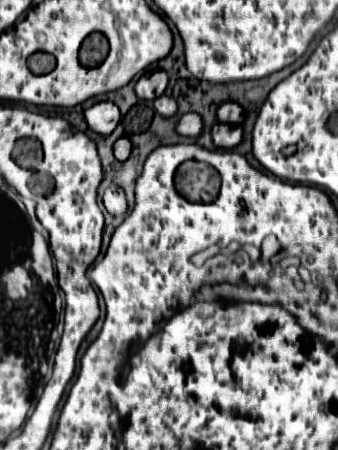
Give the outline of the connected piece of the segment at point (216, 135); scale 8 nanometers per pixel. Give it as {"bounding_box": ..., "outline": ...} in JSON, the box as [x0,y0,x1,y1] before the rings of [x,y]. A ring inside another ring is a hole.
{"bounding_box":[212,123,242,149],"outline":[[[216,123],[212,127],[212,141],[216,147],[222,149],[232,149],[242,141],[242,127],[240,125],[226,125],[226,123]]]}

